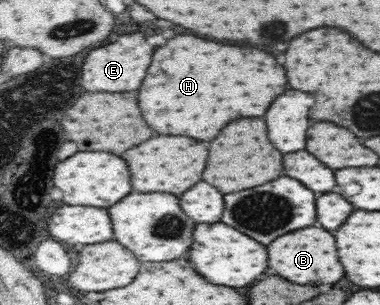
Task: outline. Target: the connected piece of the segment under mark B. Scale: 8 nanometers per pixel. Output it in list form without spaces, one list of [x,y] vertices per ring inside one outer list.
[[[305,227],[295,233],[285,233],[283,237],[273,239],[267,245],[269,257],[269,271],[279,275],[297,285],[323,285],[323,283],[337,283],[343,277],[343,269],[337,257],[335,239],[329,231],[321,227]]]

